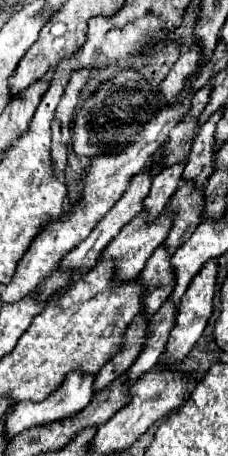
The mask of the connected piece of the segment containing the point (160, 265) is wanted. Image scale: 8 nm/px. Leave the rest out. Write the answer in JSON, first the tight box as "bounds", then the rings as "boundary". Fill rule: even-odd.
{"bounds":[139,246,175,318],"boundary":[[[159,246],[153,256],[149,258],[143,274],[139,276],[141,282],[147,288],[145,296],[145,306],[143,306],[143,316],[149,318],[153,316],[161,302],[165,302],[175,286],[175,270],[171,266],[171,254],[165,250],[165,246]]]}

